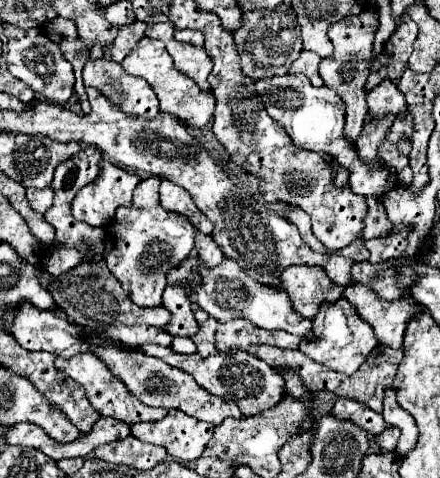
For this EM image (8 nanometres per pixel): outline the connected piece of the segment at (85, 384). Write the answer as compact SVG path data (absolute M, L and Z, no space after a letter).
M79 353L79 355L71 357L71 359L61 359L61 357L57 357L55 365L57 365L59 371L63 371L63 373L69 375L71 379L75 379L75 381L85 389L89 403L91 403L91 405L97 409L97 413L101 413L101 415L115 417L115 419L121 419L121 421L131 423L131 425L133 425L133 423L139 423L139 421L159 421L159 419L163 419L163 417L167 415L167 409L157 409L157 407L147 407L147 405L143 405L143 403L141 403L135 395L131 395L131 393L127 391L127 387L107 369L107 365L105 365L99 357L95 357L95 355L91 355L91 353Z

